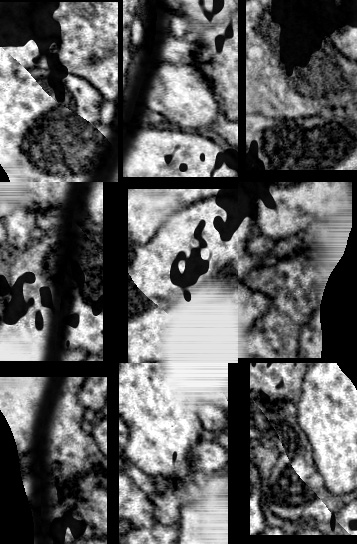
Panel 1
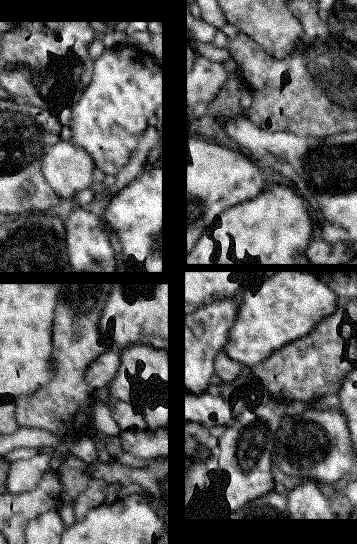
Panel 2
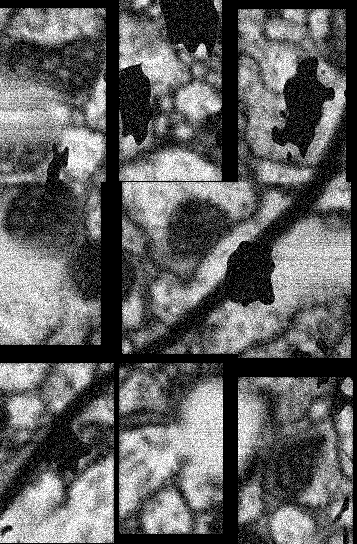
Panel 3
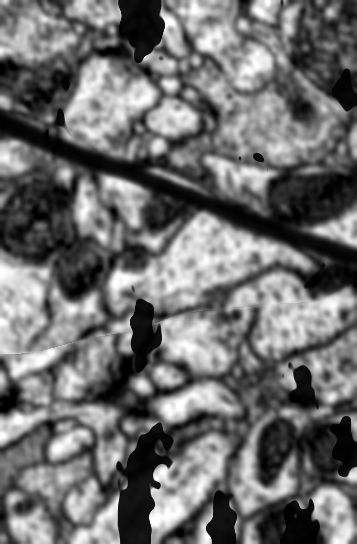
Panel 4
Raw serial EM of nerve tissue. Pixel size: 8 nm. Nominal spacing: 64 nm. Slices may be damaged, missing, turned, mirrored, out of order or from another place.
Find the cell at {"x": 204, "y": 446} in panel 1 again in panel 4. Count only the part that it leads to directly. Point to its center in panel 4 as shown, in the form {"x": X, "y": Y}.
{"x": 205, "y": 398}

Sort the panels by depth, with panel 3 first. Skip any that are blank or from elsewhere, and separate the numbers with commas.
3, 4, 2, 1

